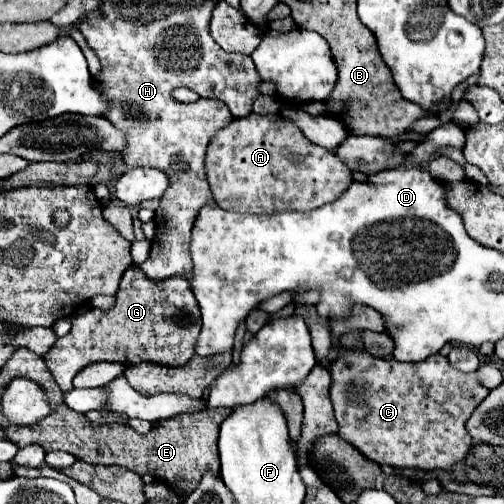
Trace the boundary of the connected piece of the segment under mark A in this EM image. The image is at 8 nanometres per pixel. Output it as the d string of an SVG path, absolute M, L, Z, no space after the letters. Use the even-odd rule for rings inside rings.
M254 112L246 118L234 118L230 124L226 124L226 128L220 128L212 136L206 150L205 171L218 206L222 206L224 210L250 214L274 214L284 210L308 212L334 202L352 182L350 168L344 166L344 162L336 154L324 152L310 140L306 140L292 120L280 114L260 116Z

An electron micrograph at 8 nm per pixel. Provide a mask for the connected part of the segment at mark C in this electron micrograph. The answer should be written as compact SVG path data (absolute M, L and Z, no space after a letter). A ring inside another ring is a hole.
M352 348L352 350L346 350L342 352L332 364L330 364L330 374L332 374L332 386L330 386L330 400L334 404L334 412L336 412L336 420L340 424L340 432L342 438L346 442L350 442L352 446L356 446L366 458L370 458L372 462L376 464L388 464L388 466L394 466L394 468L420 468L420 470L450 470L450 466L454 462L460 462L462 458L466 458L468 450L472 448L472 438L470 434L466 432L466 420L470 418L472 410L478 406L478 402L482 402L486 396L488 396L488 388L484 388L476 376L476 372L470 372L470 374L462 374L458 370L454 370L450 364L448 364L448 358L442 356L442 354L434 354L430 358L426 358L424 362L398 362L394 358L374 358L370 356L366 350L358 350L358 348Z

